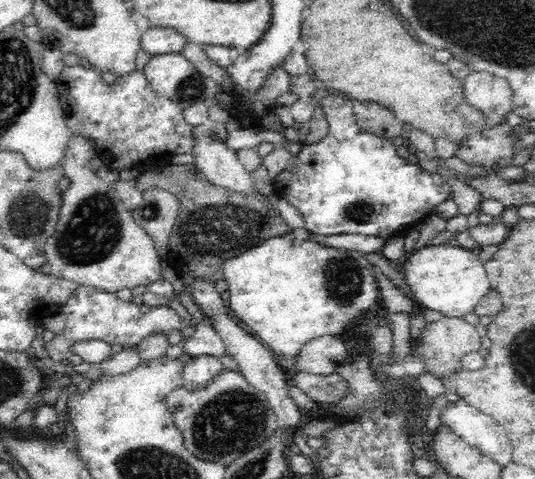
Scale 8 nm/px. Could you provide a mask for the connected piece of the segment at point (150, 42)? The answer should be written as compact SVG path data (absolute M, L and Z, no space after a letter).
M162 26L148 28L141 38L141 48L152 56L164 53L180 54L187 44L187 36L182 32Z

